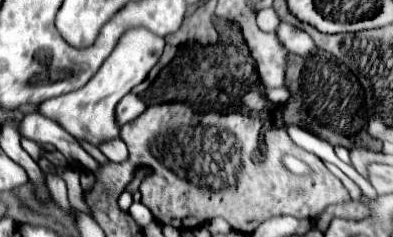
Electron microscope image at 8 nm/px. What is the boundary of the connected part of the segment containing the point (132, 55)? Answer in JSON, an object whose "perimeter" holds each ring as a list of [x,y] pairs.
{"perimeter":[[[139,26],[139,28],[129,28],[121,38],[115,50],[109,54],[109,58],[101,64],[97,74],[81,88],[71,94],[63,94],[57,98],[49,98],[39,104],[39,114],[55,120],[61,124],[69,134],[75,138],[89,140],[91,144],[101,144],[111,138],[119,136],[119,126],[115,122],[115,106],[117,102],[131,92],[133,86],[143,82],[149,74],[149,70],[157,64],[159,56],[163,54],[165,40],[151,30]]]}

